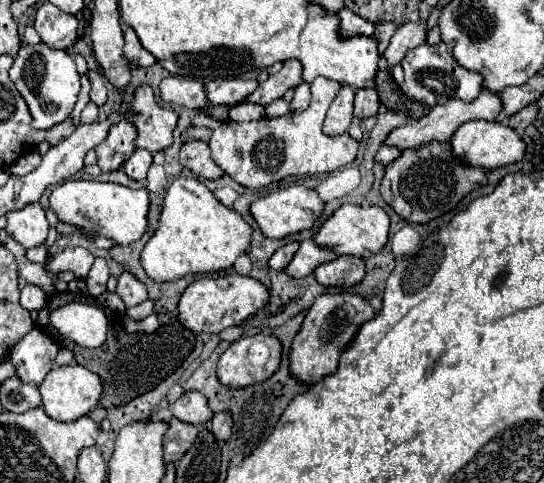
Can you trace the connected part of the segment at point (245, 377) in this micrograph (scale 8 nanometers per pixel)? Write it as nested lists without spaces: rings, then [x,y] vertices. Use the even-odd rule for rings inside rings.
[[[256,334],[256,336],[240,338],[220,356],[218,380],[230,388],[246,388],[246,386],[252,386],[256,382],[268,380],[280,368],[280,360],[282,360],[282,342],[276,336]],[[256,340],[262,340],[270,346],[270,360],[262,368],[252,366],[246,358],[248,346]]]

